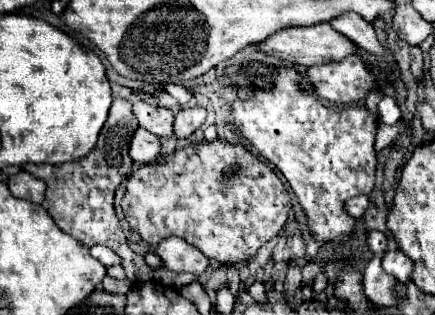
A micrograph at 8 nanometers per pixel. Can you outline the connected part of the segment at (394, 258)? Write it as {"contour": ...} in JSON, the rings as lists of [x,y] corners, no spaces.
{"contour":[[[388,250],[384,260],[382,260],[382,268],[386,270],[386,274],[394,276],[398,282],[408,284],[410,276],[414,272],[414,262],[400,250],[394,250],[394,252]]]}

